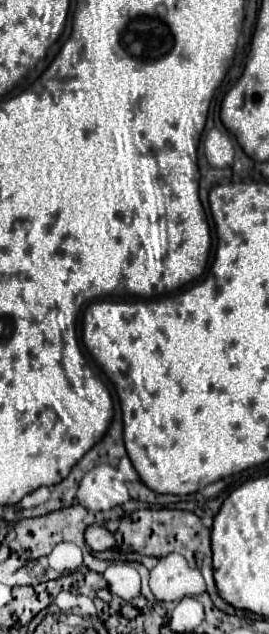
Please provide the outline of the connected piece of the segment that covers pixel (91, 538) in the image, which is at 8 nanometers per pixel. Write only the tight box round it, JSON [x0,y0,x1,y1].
[85,525,115,551]

